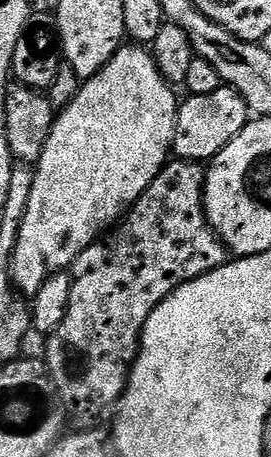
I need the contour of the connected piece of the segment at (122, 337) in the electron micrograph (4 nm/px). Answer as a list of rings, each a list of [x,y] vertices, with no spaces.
[[[182,159],[168,160],[161,172],[153,179],[153,183],[149,183],[147,190],[127,210],[125,219],[120,220],[102,239],[94,241],[78,257],[73,268],[70,270],[71,278],[73,279],[73,295],[69,295],[69,315],[65,315],[65,323],[61,323],[61,327],[57,332],[50,334],[46,338],[47,357],[45,356],[45,364],[47,366],[47,373],[53,379],[53,383],[59,392],[59,397],[63,401],[63,412],[66,414],[70,426],[72,423],[73,426],[71,427],[74,432],[96,430],[104,426],[105,424],[103,423],[106,419],[108,422],[108,419],[114,414],[127,386],[127,380],[131,374],[131,367],[134,365],[139,354],[139,336],[143,334],[145,323],[149,319],[149,315],[153,315],[156,307],[173,291],[177,291],[177,287],[184,285],[185,282],[197,279],[201,275],[205,275],[214,269],[220,269],[220,267],[227,264],[229,250],[220,241],[219,236],[211,229],[211,225],[207,222],[207,216],[205,215],[203,188],[205,187],[206,178],[207,174],[204,166],[198,161],[185,161]]]

